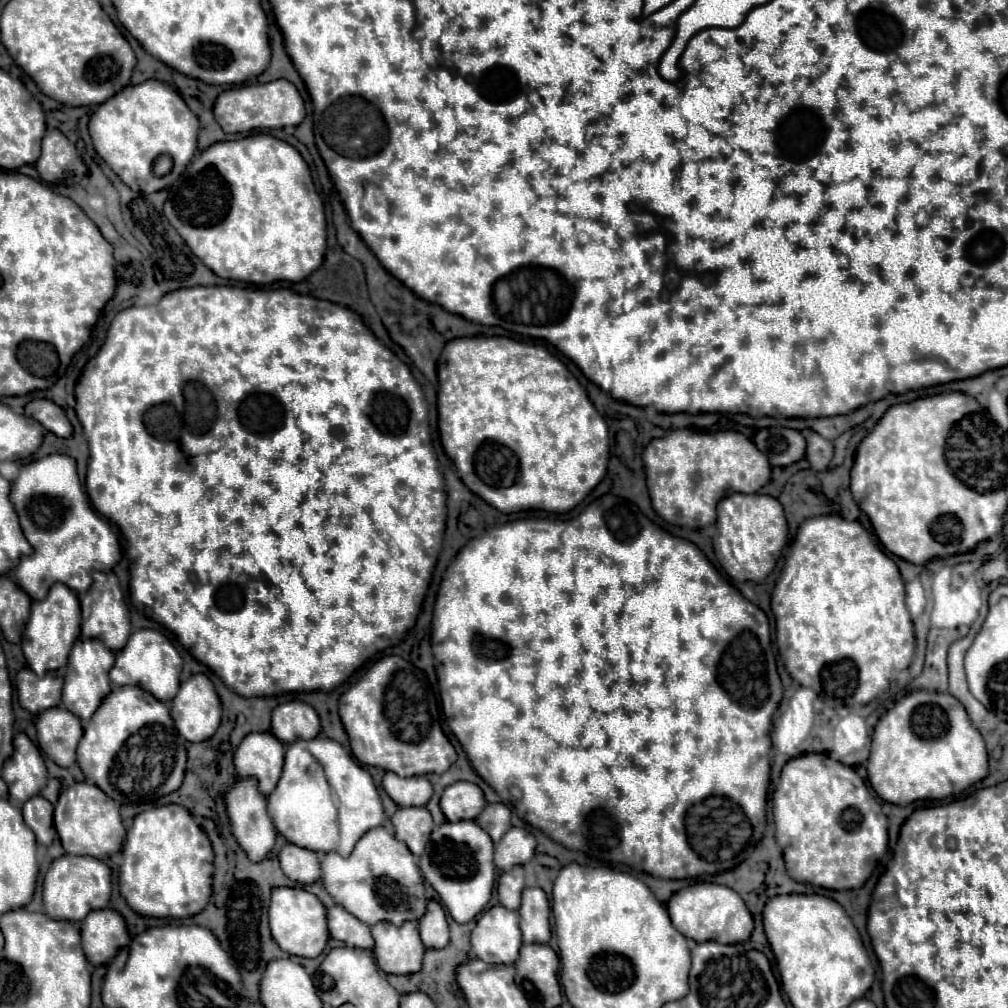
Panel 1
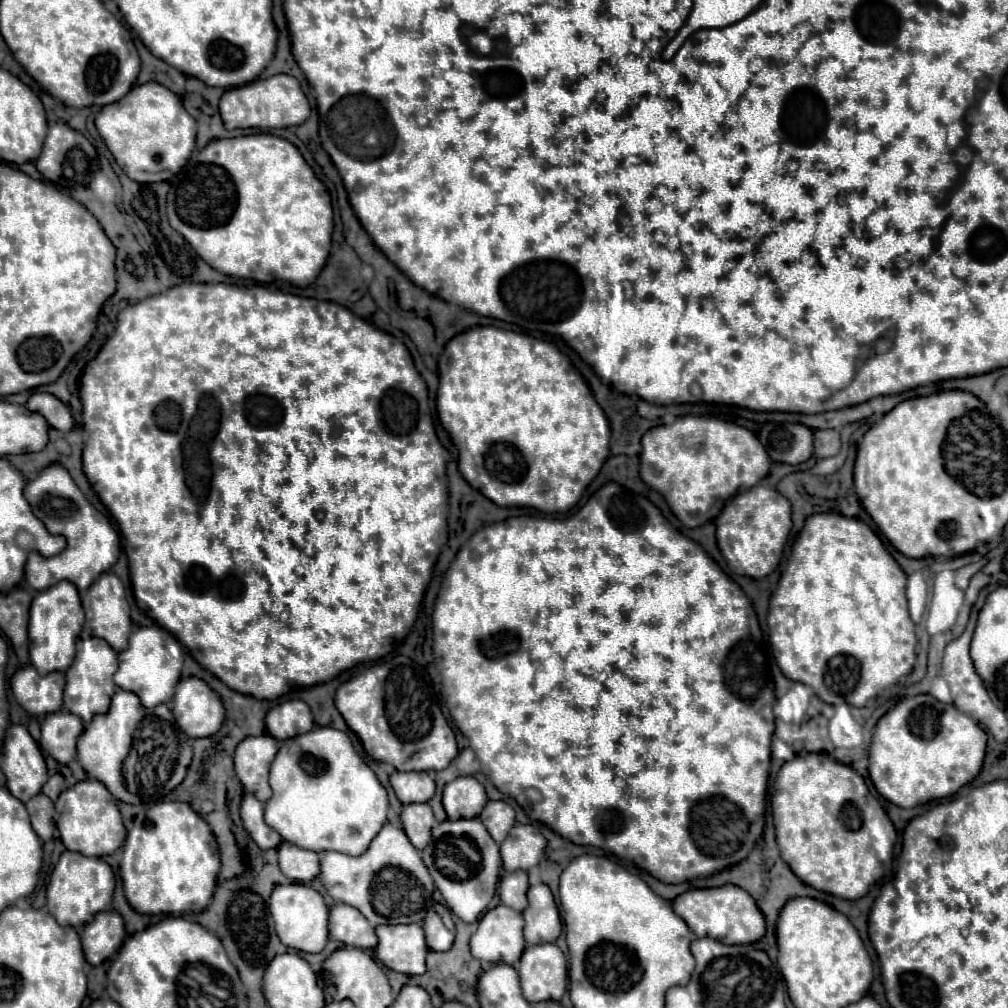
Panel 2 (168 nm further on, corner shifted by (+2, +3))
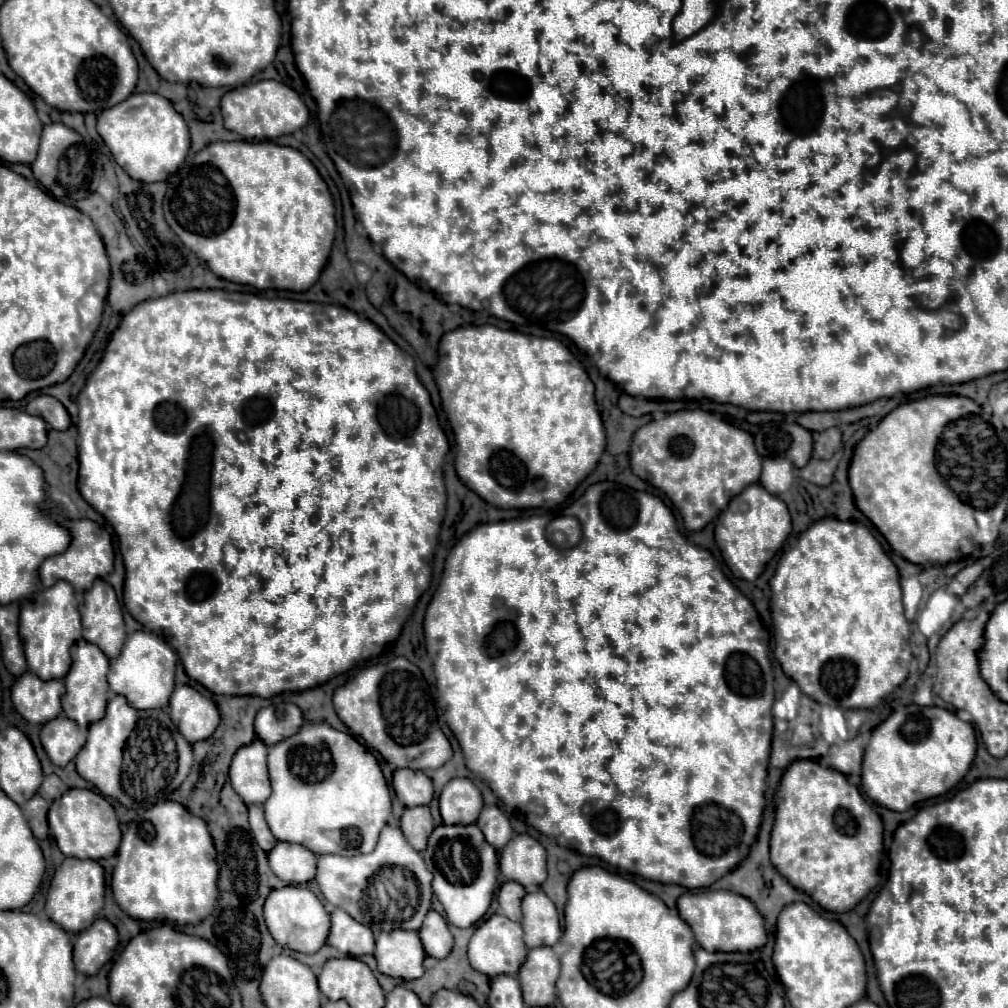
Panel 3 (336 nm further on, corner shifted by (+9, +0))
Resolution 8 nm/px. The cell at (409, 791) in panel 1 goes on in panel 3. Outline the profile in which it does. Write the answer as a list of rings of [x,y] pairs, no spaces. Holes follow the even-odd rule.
[[[396,769],[392,777],[392,787],[398,795],[398,799],[406,807],[418,807],[428,805],[434,795],[434,787],[430,777],[422,771],[410,771],[410,769]]]

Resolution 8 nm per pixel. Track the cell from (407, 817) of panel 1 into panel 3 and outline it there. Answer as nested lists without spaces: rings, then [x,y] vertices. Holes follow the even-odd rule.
[[[406,807],[400,819],[400,829],[406,837],[406,841],[416,849],[424,851],[430,831],[434,831],[434,819],[430,815],[428,807]]]

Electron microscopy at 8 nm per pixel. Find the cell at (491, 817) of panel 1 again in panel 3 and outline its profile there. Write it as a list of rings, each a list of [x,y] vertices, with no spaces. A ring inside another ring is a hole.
[[[484,807],[476,825],[482,829],[486,841],[496,849],[502,849],[512,839],[510,821],[498,807]]]

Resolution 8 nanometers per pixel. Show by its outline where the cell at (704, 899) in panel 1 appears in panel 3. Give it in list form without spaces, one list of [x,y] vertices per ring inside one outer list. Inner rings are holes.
[[[706,891],[706,893],[684,893],[678,899],[680,917],[692,927],[698,945],[706,951],[754,951],[766,945],[764,919],[756,905],[732,891]]]

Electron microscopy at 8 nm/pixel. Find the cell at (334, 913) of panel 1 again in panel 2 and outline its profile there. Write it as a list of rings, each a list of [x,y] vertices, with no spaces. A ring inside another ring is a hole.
[[[333,904],[329,910],[329,936],[347,946],[375,948],[377,936],[375,928],[357,912],[357,908],[347,904]]]

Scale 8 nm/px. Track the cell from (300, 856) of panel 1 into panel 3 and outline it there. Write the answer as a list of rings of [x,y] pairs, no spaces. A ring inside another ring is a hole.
[[[278,843],[268,853],[268,861],[272,871],[288,883],[308,883],[316,875],[316,855],[302,845]]]

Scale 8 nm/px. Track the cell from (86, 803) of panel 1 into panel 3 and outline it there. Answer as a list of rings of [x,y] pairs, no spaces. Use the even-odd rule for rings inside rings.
[[[70,789],[56,799],[48,811],[48,825],[60,851],[68,857],[108,859],[120,845],[120,825],[114,807],[100,793],[90,789]]]

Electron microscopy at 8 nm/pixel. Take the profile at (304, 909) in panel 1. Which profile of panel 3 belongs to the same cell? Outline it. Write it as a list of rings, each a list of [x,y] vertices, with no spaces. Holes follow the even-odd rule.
[[[288,885],[282,889],[274,889],[264,903],[264,919],[268,931],[272,933],[278,945],[290,947],[292,951],[300,951],[300,953],[316,953],[326,943],[326,937],[330,933],[328,911],[310,889],[302,889],[302,887]]]

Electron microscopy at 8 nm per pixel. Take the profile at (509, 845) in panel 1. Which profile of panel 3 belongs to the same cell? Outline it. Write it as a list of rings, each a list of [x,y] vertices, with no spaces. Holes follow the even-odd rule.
[[[516,835],[500,855],[500,873],[506,879],[536,889],[546,881],[546,851],[530,835]]]

